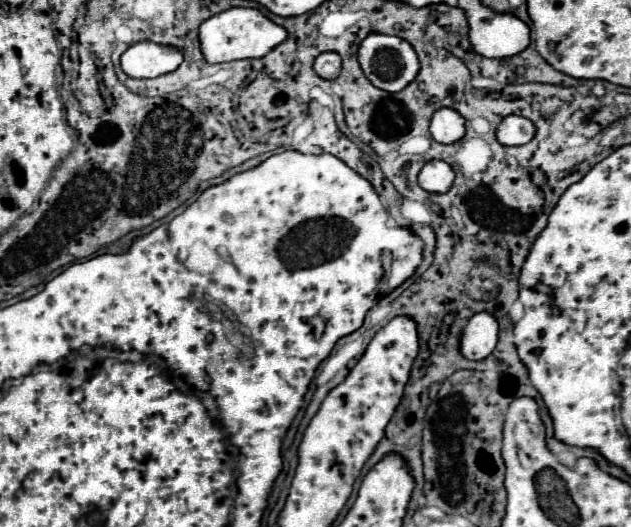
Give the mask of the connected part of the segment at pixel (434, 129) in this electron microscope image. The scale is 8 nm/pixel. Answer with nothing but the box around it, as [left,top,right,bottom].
[431,108,465,144]

